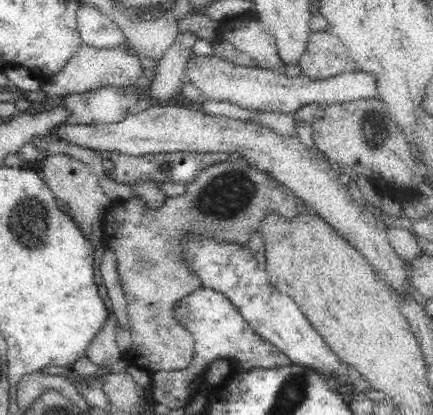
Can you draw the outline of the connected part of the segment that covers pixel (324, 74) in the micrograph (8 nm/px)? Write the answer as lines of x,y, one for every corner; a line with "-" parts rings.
313,31
310,34
308,49
299,65
302,73
313,80
323,80
352,67
344,44
327,31

